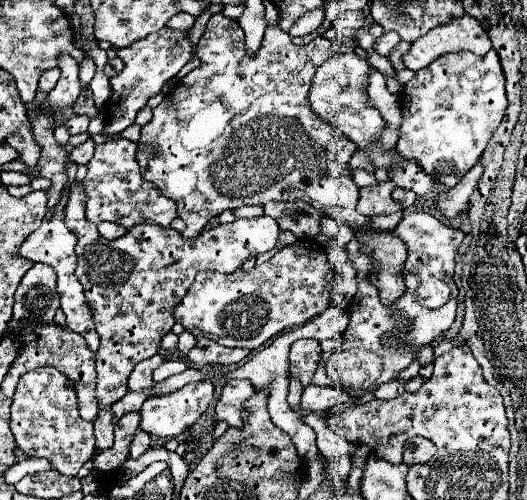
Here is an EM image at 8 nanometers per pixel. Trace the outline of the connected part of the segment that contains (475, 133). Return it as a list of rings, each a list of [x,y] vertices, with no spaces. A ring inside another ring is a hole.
[[[469,51],[441,55],[429,67],[419,69],[405,85],[397,153],[405,159],[415,159],[427,175],[435,175],[445,187],[455,187],[479,161],[493,131],[499,127],[505,109],[505,75],[495,51],[489,51],[487,55],[473,55]]]

